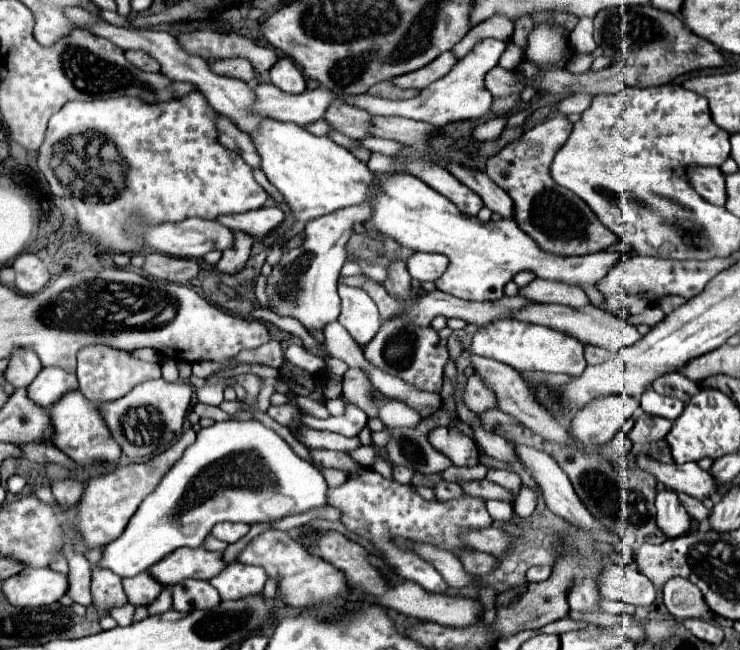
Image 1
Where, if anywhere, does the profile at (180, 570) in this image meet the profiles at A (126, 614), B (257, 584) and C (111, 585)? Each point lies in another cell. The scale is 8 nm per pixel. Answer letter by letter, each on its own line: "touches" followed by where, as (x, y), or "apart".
A: apart
B: touches (219, 573)
C: apart

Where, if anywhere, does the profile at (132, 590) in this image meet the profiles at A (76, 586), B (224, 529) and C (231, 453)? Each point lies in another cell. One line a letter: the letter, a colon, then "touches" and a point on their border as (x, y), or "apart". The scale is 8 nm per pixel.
A: apart
B: apart
C: touches (134, 575)

